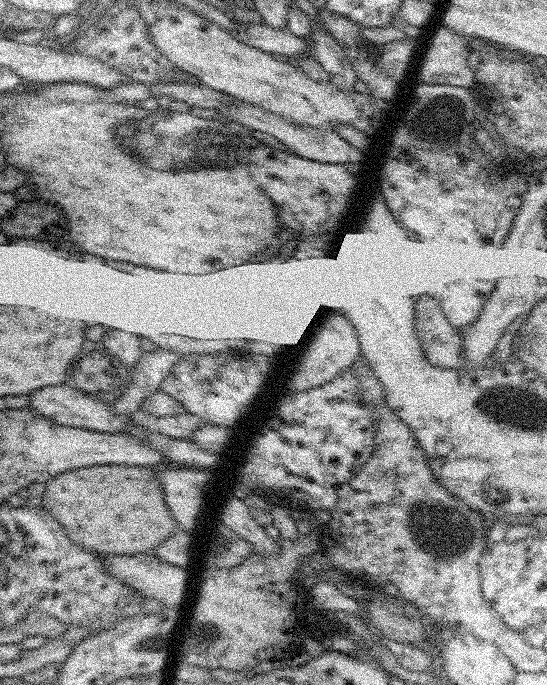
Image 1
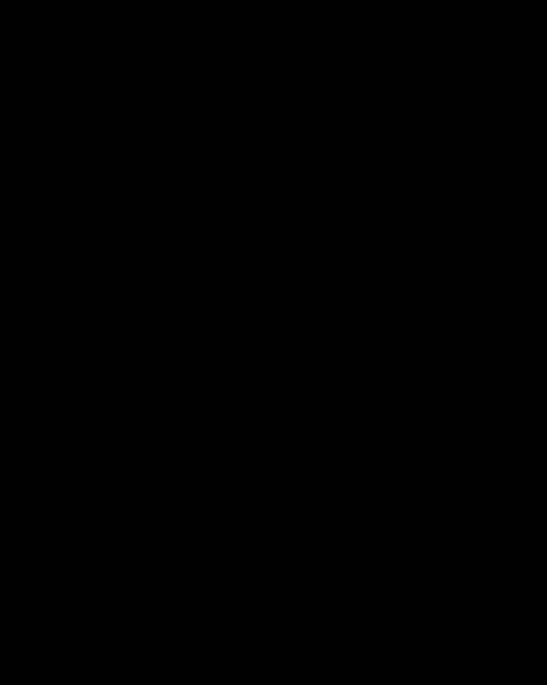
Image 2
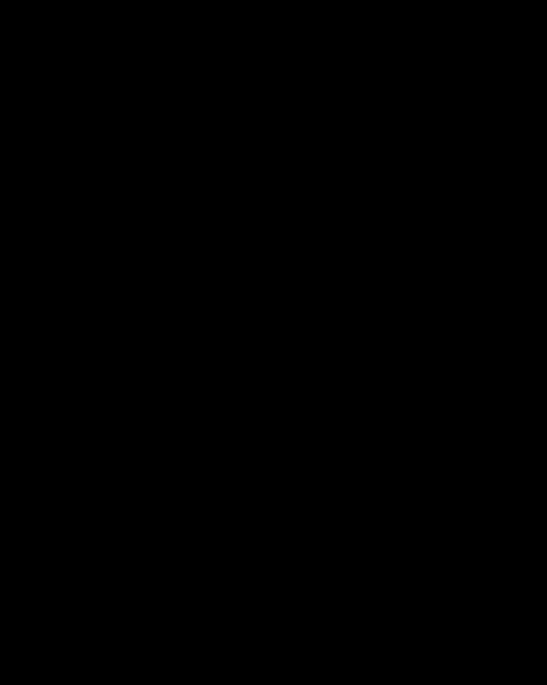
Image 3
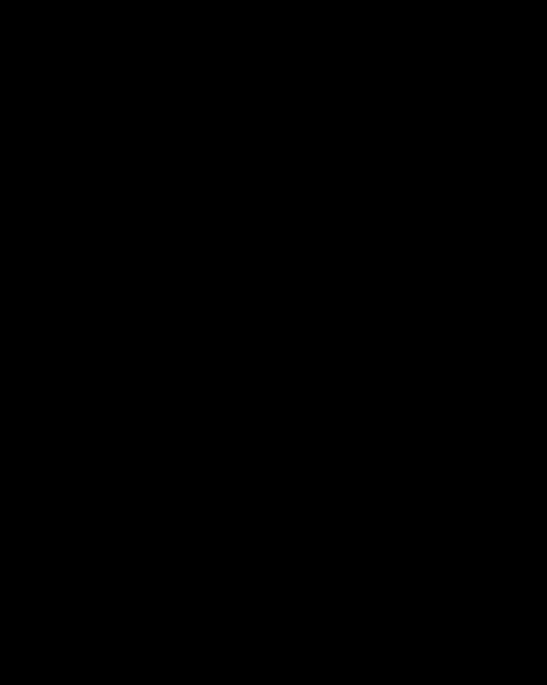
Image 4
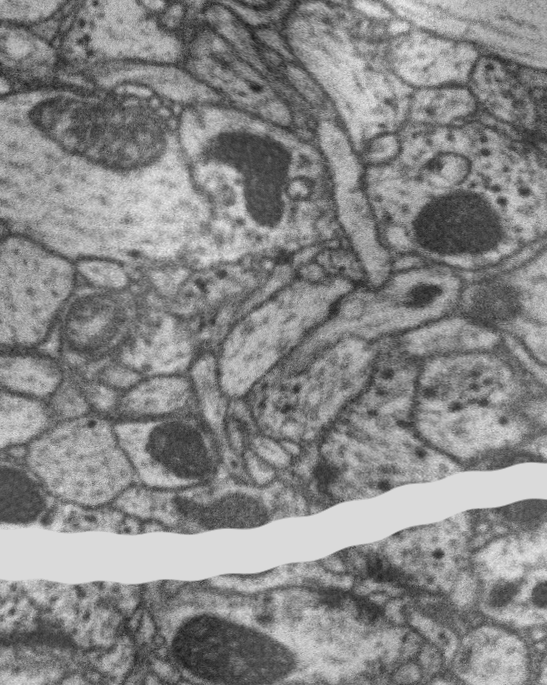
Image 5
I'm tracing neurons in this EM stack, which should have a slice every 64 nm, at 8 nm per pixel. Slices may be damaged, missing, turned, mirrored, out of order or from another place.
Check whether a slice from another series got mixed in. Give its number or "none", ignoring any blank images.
none

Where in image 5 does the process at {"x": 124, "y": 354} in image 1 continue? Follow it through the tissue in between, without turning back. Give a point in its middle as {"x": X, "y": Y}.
{"x": 104, "y": 273}

